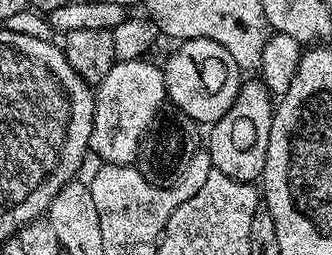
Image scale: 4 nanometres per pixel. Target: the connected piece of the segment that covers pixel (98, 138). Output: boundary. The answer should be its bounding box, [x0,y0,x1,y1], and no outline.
[88,58,167,166]

